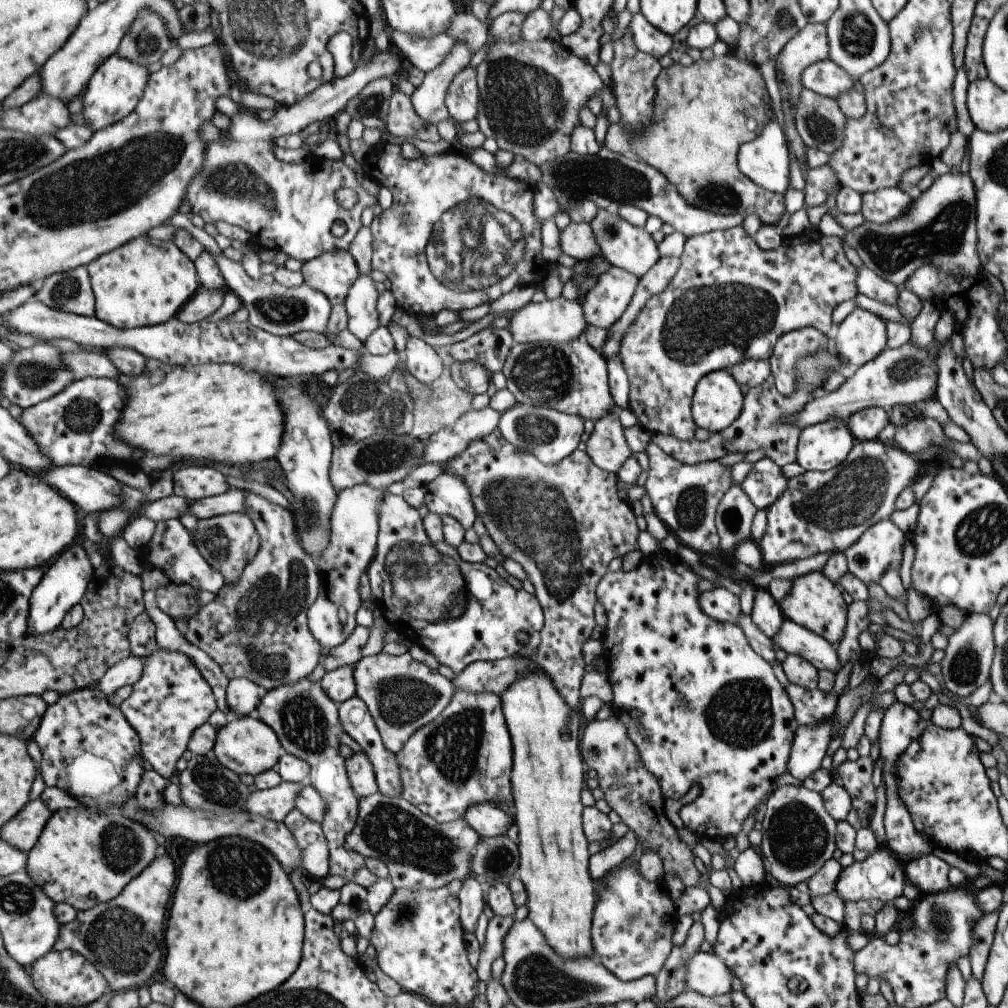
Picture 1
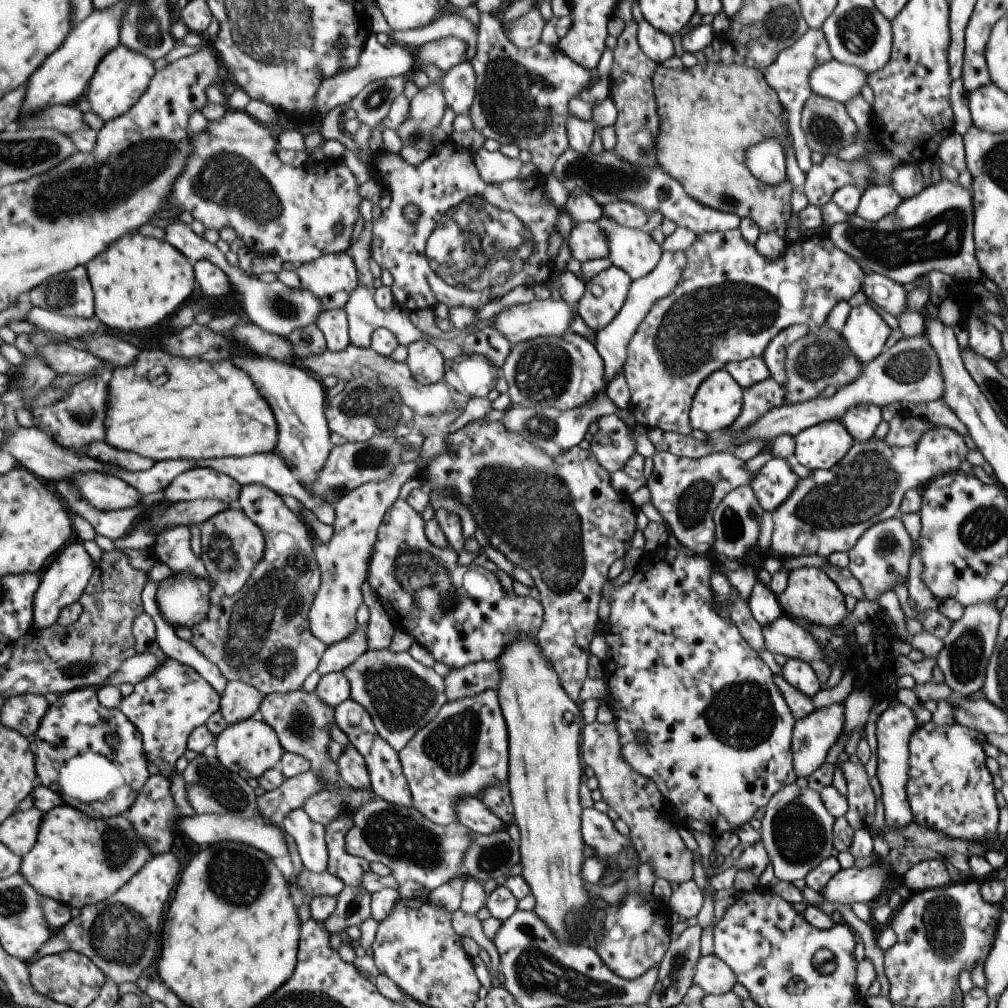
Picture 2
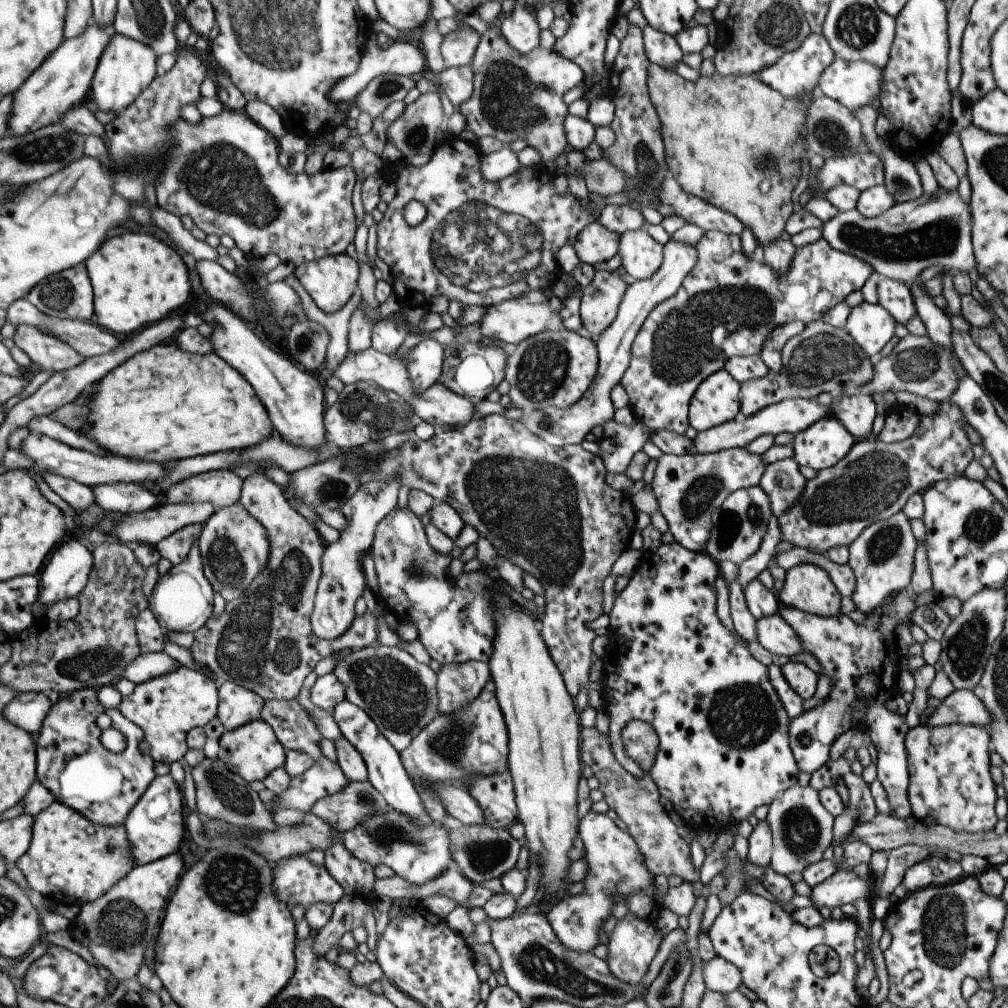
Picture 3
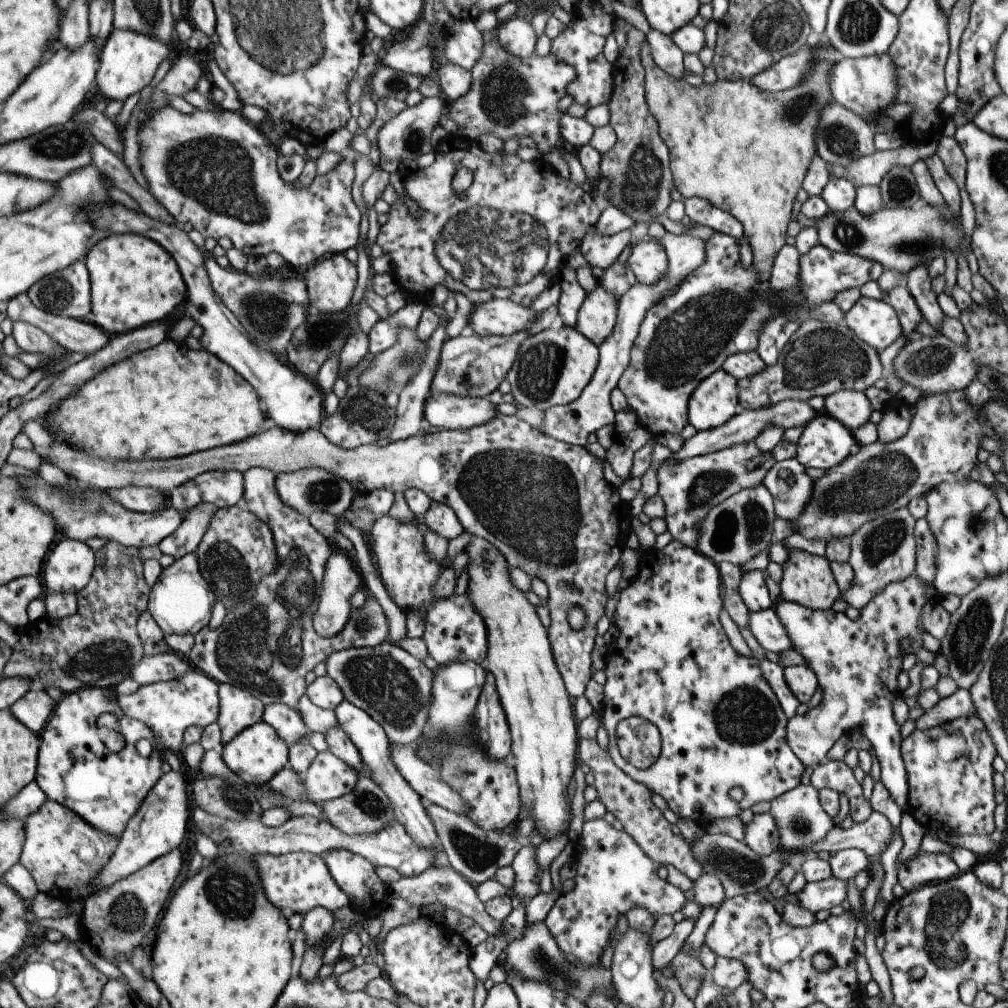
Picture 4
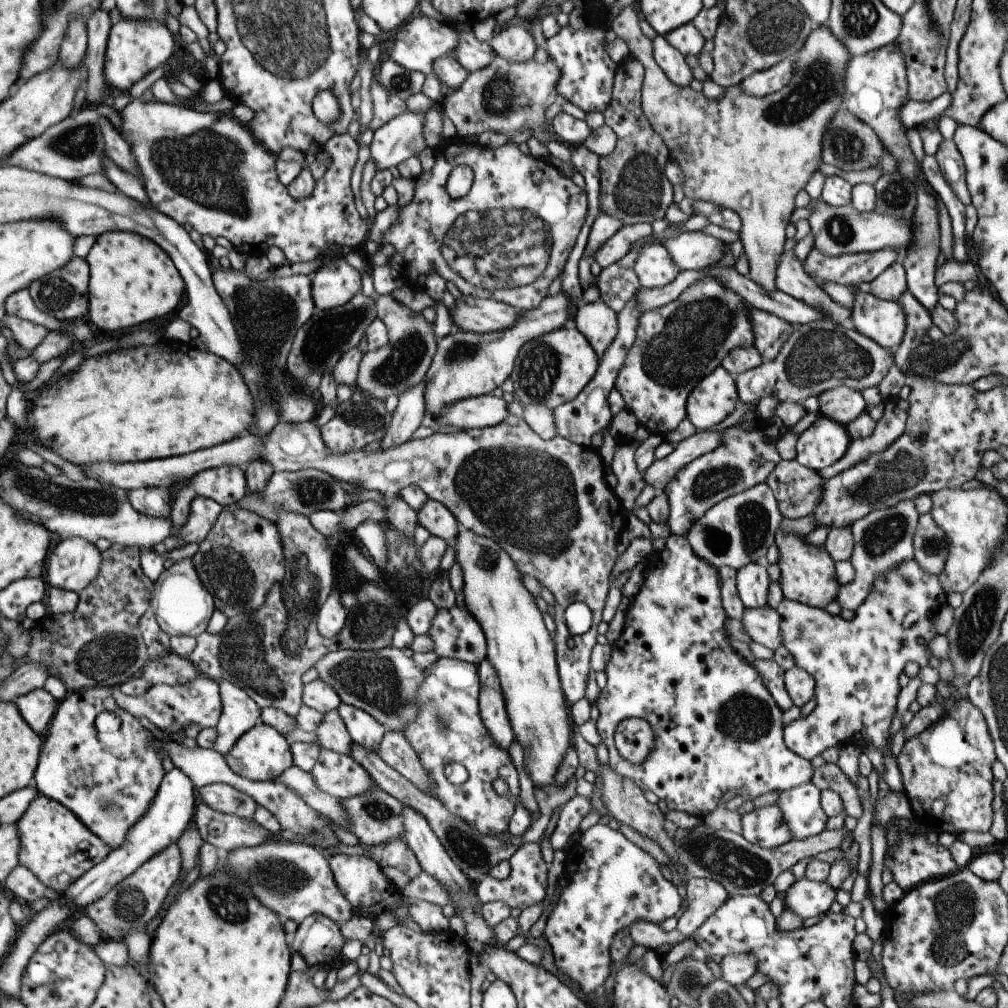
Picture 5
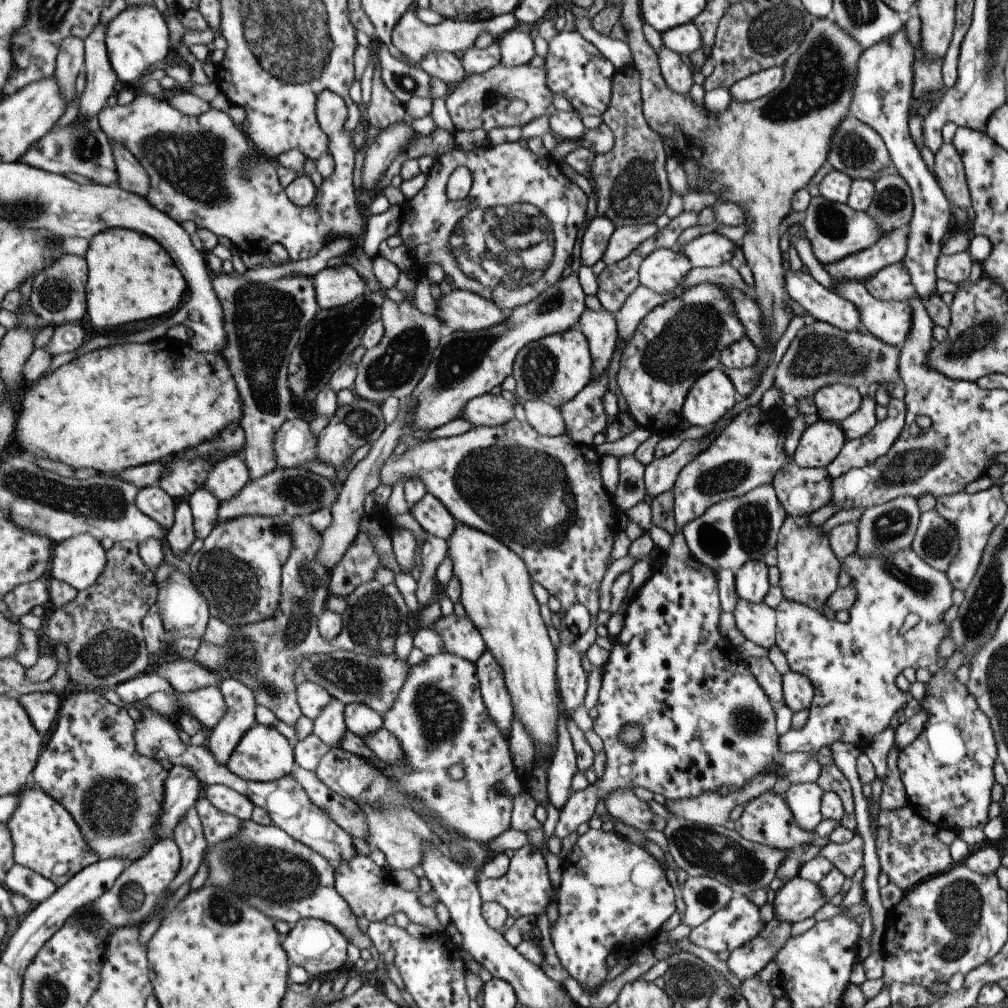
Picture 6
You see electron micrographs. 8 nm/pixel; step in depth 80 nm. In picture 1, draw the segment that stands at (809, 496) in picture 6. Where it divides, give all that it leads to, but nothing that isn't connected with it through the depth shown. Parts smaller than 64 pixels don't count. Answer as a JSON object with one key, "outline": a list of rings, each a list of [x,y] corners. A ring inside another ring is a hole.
{"outline":[[[764,457],[751,464],[739,488],[747,494],[751,506],[759,511],[777,500],[777,496],[787,488],[787,479],[781,474],[779,466]]]}

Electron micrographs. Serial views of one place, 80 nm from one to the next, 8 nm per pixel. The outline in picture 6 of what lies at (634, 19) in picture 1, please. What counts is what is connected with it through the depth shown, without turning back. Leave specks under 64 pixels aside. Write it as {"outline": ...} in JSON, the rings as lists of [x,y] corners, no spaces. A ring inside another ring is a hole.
{"outline":[[[661,46],[656,53],[662,79],[667,88],[677,94],[687,95],[693,85],[691,69],[685,65],[681,56]]]}

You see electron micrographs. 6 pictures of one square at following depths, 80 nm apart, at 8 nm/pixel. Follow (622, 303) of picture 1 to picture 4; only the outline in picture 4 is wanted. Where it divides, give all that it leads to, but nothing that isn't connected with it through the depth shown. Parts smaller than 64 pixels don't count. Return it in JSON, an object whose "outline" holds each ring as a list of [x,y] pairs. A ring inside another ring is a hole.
{"outline":[[[597,266],[589,268],[596,285],[594,292],[587,294],[583,299],[576,314],[574,328],[598,348],[613,328],[617,301],[600,285],[603,269]]]}

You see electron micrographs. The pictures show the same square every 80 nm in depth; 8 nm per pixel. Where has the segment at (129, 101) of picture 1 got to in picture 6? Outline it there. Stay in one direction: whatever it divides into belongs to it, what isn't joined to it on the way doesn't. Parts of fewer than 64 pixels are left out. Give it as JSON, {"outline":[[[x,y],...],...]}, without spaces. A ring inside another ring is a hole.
{"outline":[[[135,5],[125,7],[105,26],[104,43],[111,68],[117,80],[125,88],[131,87],[139,78],[141,72],[150,64],[162,60],[169,52],[171,42],[167,35],[167,27],[161,13],[154,5]]]}

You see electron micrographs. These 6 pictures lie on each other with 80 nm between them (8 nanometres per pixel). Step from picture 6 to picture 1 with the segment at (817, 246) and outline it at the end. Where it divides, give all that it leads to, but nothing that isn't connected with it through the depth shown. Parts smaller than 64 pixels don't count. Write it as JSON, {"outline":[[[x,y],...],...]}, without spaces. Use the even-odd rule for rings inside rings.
{"outline":[[[943,174],[925,192],[914,192],[911,208],[897,220],[887,224],[864,221],[845,232],[841,240],[855,250],[866,268],[895,286],[903,285],[923,264],[931,264],[943,272],[980,276],[982,269],[975,251],[974,192],[967,174]]]}

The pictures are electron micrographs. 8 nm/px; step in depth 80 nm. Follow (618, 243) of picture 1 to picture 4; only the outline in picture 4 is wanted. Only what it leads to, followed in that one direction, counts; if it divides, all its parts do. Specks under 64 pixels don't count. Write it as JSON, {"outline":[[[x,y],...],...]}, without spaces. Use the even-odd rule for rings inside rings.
{"outline":[[[654,241],[637,242],[626,260],[637,283],[654,285],[666,274],[668,260],[663,247]]]}

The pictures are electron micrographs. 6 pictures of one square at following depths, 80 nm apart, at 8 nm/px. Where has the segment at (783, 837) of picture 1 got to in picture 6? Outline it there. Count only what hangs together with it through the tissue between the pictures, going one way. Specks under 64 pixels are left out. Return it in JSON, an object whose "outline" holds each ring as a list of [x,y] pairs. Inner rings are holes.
{"outline":[[[793,783],[784,792],[784,799],[792,818],[802,831],[813,831],[822,818],[820,798],[822,790],[815,783]]]}

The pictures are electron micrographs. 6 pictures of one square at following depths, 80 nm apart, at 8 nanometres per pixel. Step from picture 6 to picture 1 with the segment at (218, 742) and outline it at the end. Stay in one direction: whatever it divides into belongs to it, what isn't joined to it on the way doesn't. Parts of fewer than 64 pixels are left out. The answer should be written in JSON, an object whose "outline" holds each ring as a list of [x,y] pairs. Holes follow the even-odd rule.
{"outline":[[[247,678],[228,680],[224,688],[227,708],[231,710],[229,717],[248,716],[249,712],[259,704],[262,691]]]}

